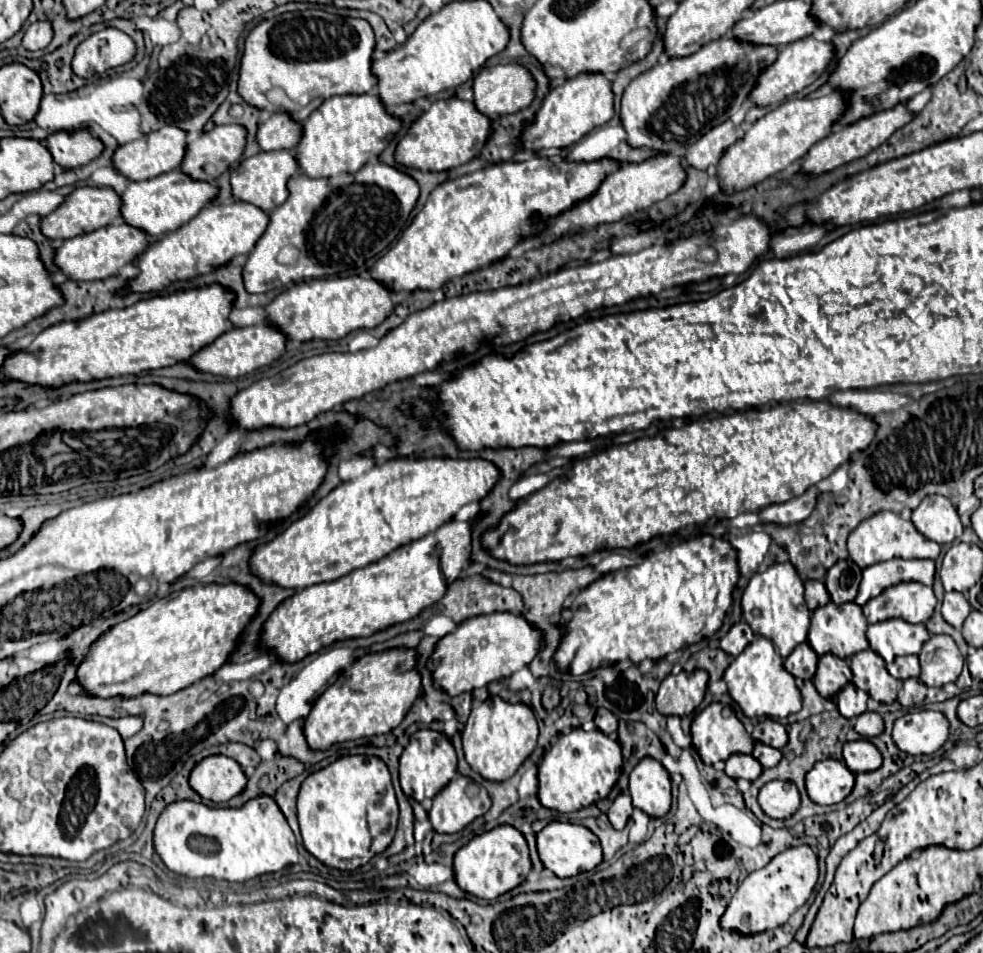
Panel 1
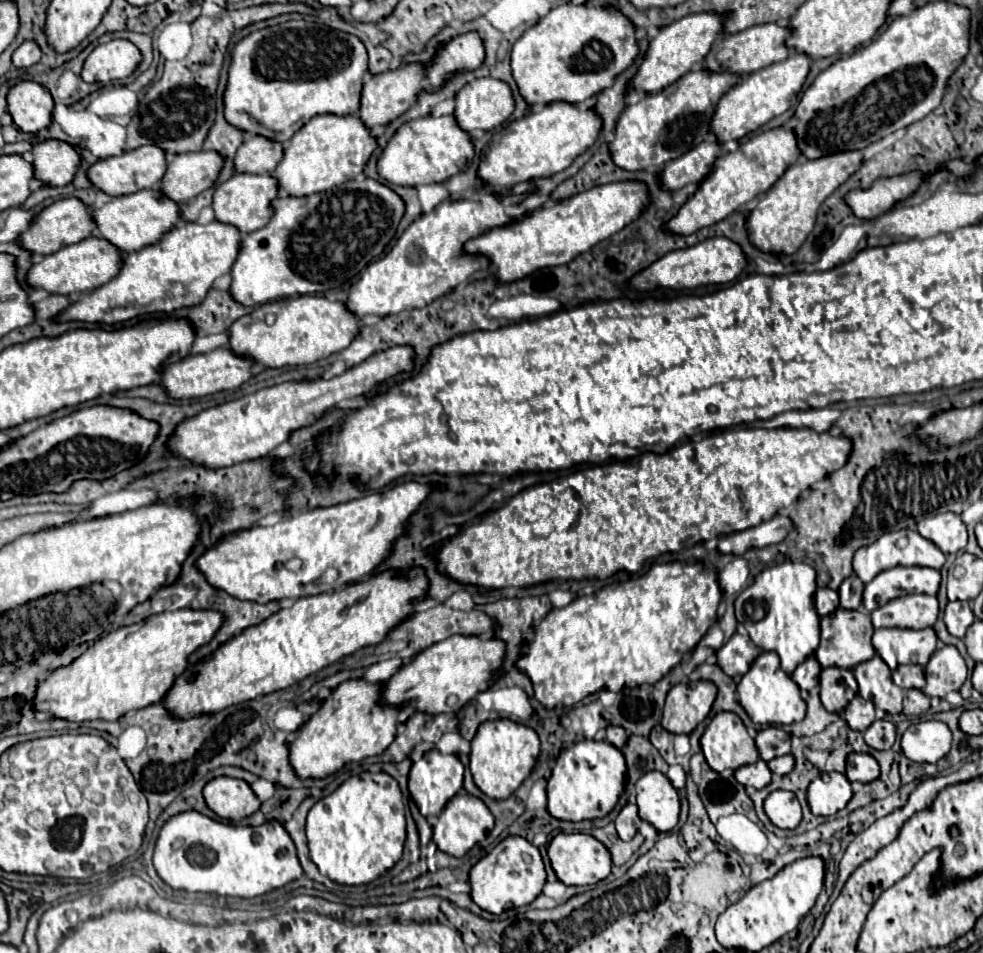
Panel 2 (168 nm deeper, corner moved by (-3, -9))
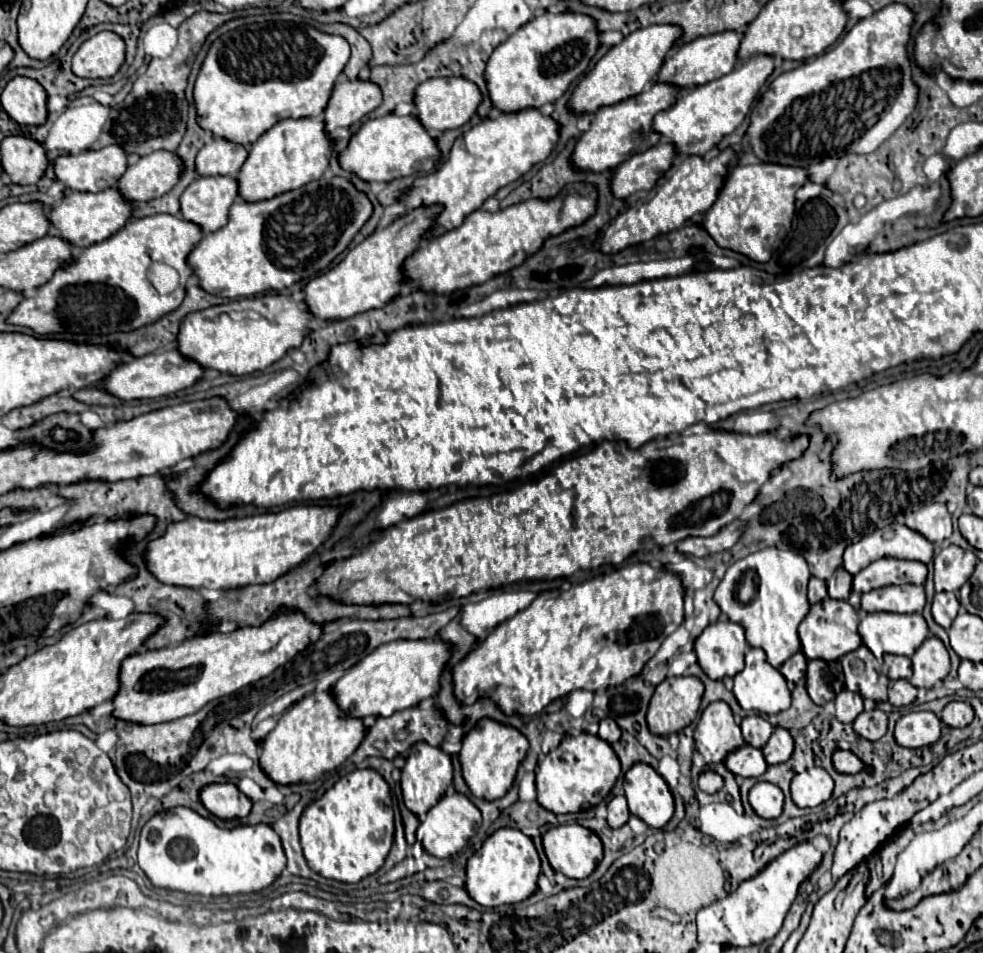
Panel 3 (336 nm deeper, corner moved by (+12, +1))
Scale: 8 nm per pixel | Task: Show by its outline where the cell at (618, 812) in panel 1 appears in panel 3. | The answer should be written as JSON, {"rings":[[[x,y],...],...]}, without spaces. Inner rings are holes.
{"rings":[[[615,796],[609,804],[607,804],[607,824],[611,828],[621,828],[627,818],[631,816],[629,808],[627,808],[627,800],[625,796]]]}

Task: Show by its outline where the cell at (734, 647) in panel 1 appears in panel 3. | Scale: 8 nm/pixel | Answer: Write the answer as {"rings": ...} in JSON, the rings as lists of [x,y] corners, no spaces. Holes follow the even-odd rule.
{"rings":[[[725,620],[707,626],[695,640],[699,666],[713,680],[735,676],[743,668],[743,656],[749,650],[743,628]]]}

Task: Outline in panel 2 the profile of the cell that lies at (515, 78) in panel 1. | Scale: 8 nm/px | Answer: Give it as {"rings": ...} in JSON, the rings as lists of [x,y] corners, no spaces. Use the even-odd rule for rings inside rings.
{"rings":[[[478,78],[468,82],[468,86],[456,94],[454,102],[454,118],[464,132],[492,130],[514,110],[510,86],[494,78]]]}

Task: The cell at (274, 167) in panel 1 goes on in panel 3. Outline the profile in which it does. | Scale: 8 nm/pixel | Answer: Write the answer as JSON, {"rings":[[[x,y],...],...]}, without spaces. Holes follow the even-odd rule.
{"rings":[[[201,176],[193,180],[181,196],[181,212],[183,218],[201,226],[201,230],[215,232],[229,222],[229,208],[233,200],[239,196],[239,186],[233,176]]]}

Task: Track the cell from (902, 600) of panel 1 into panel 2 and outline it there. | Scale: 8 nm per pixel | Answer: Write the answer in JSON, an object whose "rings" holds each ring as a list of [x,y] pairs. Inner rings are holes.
{"rings":[[[906,594],[872,612],[874,628],[914,628],[922,630],[934,626],[940,612],[936,596]]]}

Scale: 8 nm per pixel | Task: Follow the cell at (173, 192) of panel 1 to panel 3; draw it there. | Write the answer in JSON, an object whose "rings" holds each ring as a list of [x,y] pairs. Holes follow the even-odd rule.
{"rings":[[[107,188],[95,194],[67,190],[61,204],[51,208],[49,212],[49,220],[53,222],[53,226],[59,228],[61,238],[69,240],[79,248],[107,240],[109,236],[113,236],[113,232],[119,232],[131,218],[133,218],[133,204],[125,200],[117,188]]]}

